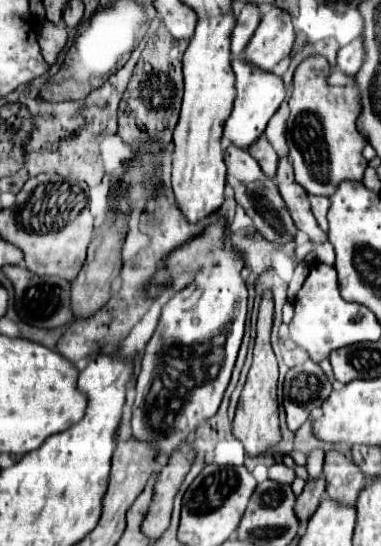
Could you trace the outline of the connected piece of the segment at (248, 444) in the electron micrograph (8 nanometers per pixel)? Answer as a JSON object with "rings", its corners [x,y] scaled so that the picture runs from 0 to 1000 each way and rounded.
{"rings":[[[696,531],[680,557],[680,579],[675,579],[675,615],[664,634],[664,663],[622,740],[622,755],[612,766],[612,795],[627,802],[643,817],[643,828],[669,835],[711,821],[722,810],[738,806],[732,788],[732,751],[727,751],[727,656],[711,641],[711,597],[717,597],[717,542],[711,531]]]}

